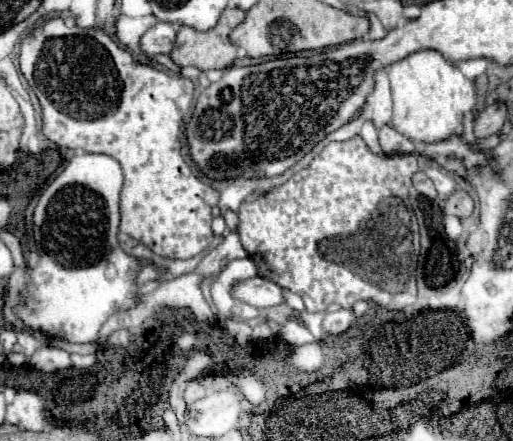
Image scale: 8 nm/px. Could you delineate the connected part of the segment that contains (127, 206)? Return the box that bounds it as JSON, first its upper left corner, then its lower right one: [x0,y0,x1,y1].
[20,17,218,259]

